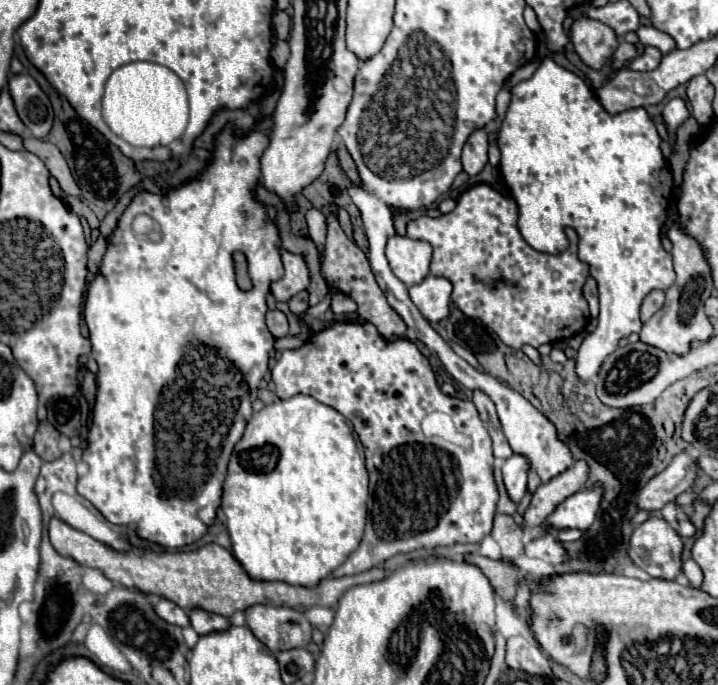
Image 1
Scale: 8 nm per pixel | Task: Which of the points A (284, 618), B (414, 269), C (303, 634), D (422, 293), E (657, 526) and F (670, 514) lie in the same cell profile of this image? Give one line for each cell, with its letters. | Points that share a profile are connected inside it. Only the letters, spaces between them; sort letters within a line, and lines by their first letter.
A C
B
D
E
F

